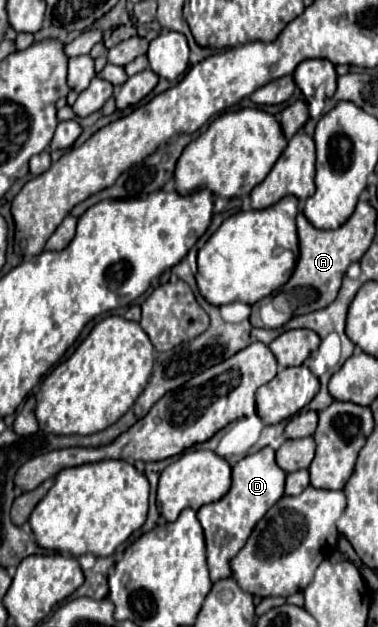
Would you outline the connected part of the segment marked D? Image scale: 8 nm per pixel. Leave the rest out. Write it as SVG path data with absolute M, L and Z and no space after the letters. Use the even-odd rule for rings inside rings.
M269 446L239 460L233 466L231 480L233 482L231 482L229 492L219 502L205 504L197 510L197 518L205 530L207 565L213 582L231 576L229 560L243 548L255 524L283 496L283 488L285 488L285 472L277 466L275 450Z

